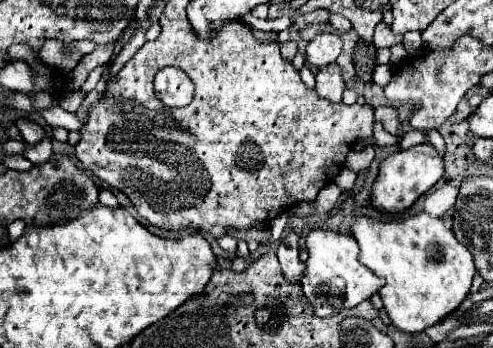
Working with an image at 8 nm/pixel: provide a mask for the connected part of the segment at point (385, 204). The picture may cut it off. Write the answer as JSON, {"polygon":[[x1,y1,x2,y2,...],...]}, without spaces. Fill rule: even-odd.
{"polygon":[[417,144,407,150,397,150,389,154,379,168,379,176,373,184,371,200,373,206,385,212,403,212,407,210,421,194,425,194,441,176,443,176,443,156,429,144]]}

